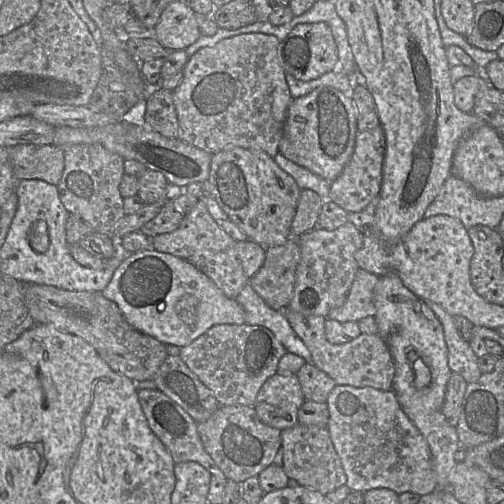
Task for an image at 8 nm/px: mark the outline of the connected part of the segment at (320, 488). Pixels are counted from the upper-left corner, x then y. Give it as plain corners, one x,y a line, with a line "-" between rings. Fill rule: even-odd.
297,423
291,428
281,430
281,448
283,449
282,468
289,479
295,480
300,486
320,492
323,495
346,484
346,475
337,455
327,428
308,426

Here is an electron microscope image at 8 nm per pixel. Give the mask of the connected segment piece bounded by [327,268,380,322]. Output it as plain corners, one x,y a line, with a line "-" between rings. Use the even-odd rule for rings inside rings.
359,268
344,304
332,309
327,318
338,322
356,321
368,316
375,316
375,287
379,276

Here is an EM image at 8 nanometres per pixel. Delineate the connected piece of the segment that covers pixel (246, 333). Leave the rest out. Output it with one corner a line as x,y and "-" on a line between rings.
218,324
189,345
180,349
179,357
217,399
220,406
253,406
257,394
268,378
277,373
286,348
267,328
249,324

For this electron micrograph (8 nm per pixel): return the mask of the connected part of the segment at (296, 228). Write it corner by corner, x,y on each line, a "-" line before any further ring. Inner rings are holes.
303,189
301,191
291,226
291,237
299,237
318,227
319,215
324,202
325,200
313,190

